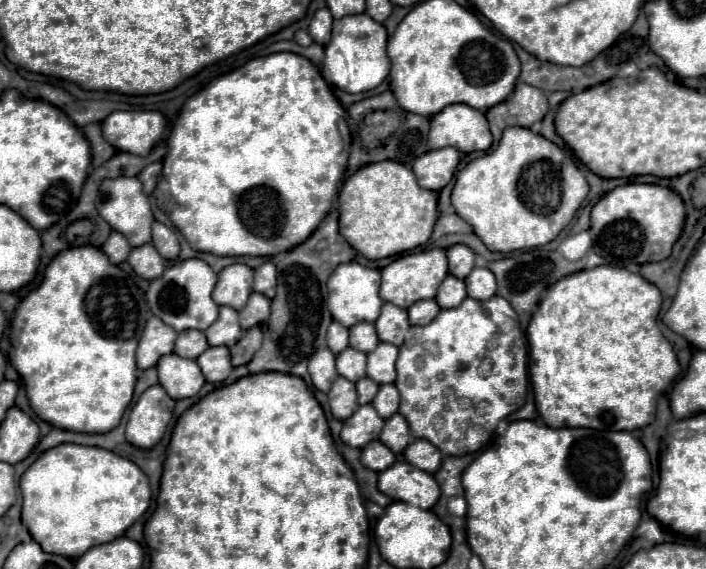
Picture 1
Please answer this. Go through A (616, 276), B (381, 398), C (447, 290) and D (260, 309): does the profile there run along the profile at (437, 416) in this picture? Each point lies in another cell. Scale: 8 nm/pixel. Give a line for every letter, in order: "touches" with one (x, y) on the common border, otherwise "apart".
A: touches (527, 356)
B: touches (398, 394)
C: touches (454, 306)
D: apart

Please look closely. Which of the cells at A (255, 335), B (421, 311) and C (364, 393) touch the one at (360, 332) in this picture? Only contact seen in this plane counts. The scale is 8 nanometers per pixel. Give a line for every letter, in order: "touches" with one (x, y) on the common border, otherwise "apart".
A: apart
B: apart
C: apart

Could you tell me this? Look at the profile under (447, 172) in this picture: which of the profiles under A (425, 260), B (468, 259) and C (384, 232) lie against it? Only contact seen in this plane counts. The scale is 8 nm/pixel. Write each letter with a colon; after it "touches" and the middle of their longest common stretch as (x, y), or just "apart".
A: apart
B: apart
C: touches (419, 184)

